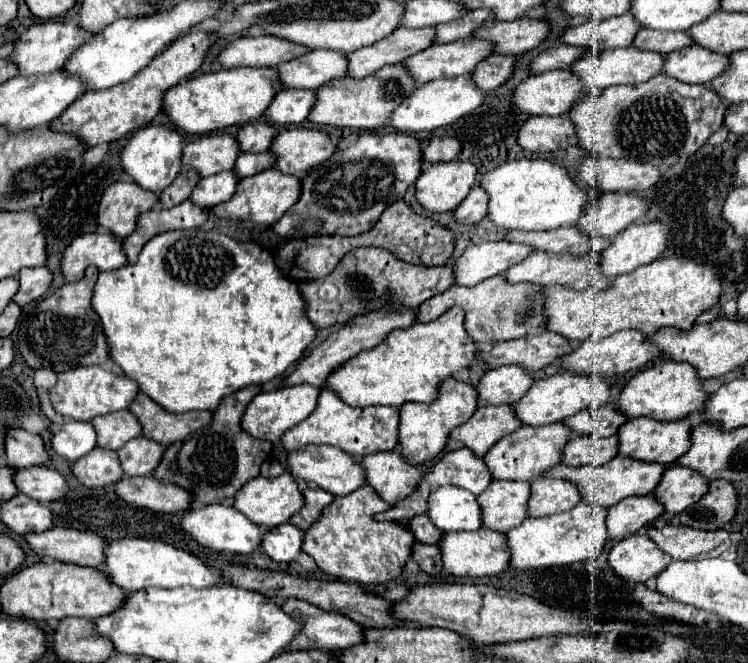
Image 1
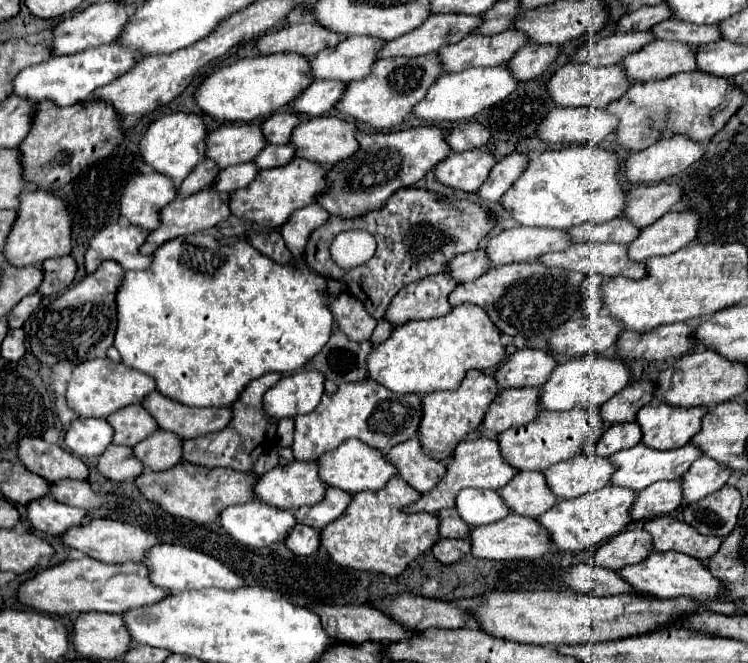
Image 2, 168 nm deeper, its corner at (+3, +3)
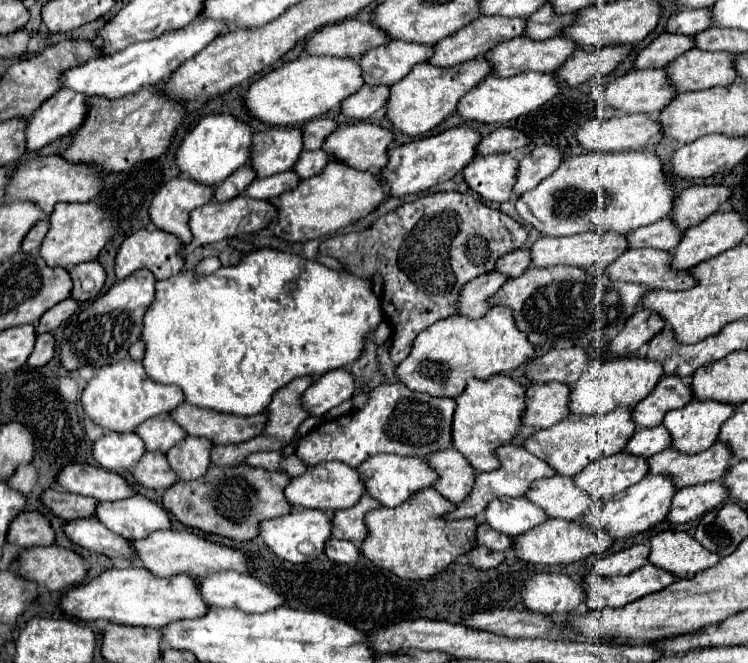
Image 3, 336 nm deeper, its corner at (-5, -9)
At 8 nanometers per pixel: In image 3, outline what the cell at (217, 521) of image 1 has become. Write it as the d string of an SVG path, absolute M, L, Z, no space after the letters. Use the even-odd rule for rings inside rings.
M302 508L302 510L292 510L290 514L286 516L280 516L280 518L272 518L272 520L266 520L262 524L262 530L260 530L260 538L264 540L264 544L268 548L274 550L274 554L282 560L288 560L288 562L306 562L308 556L304 556L300 550L298 550L298 544L302 542L312 542L316 546L316 554L322 554L324 552L324 546L326 546L326 540L332 536L332 512L322 512L322 510L316 510L316 508Z

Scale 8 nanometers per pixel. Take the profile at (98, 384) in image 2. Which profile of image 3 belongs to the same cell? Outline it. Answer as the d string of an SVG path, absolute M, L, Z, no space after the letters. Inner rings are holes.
M130 356L116 364L100 368L82 394L84 412L108 432L134 432L144 420L158 416L162 412L172 412L182 402L184 402L184 392L178 386L154 382L144 372L142 362L132 360Z

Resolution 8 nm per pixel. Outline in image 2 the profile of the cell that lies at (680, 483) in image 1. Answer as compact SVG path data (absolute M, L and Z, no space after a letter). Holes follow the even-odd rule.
M700 456L686 474L682 474L682 506L702 500L704 496L720 490L732 472L720 468L714 460L708 460L706 456Z

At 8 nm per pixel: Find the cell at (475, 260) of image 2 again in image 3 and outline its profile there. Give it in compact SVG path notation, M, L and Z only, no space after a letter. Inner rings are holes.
M528 248L514 250L514 252L510 252L508 256L502 256L496 262L496 270L504 272L504 274L508 274L512 278L522 276L522 272L526 272L530 266L532 266L532 256L530 256Z

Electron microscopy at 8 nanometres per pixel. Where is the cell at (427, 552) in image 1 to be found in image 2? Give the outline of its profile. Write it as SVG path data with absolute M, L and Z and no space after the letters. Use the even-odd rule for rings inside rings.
M444 538L432 546L432 554L440 564L454 564L468 552L470 552L468 540L446 540Z

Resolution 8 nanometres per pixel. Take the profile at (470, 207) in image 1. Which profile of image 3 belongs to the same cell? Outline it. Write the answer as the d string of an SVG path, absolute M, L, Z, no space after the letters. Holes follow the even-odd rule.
M540 146L534 148L532 154L520 160L518 182L516 182L516 196L532 190L542 178L550 176L562 164L562 152L556 146Z

